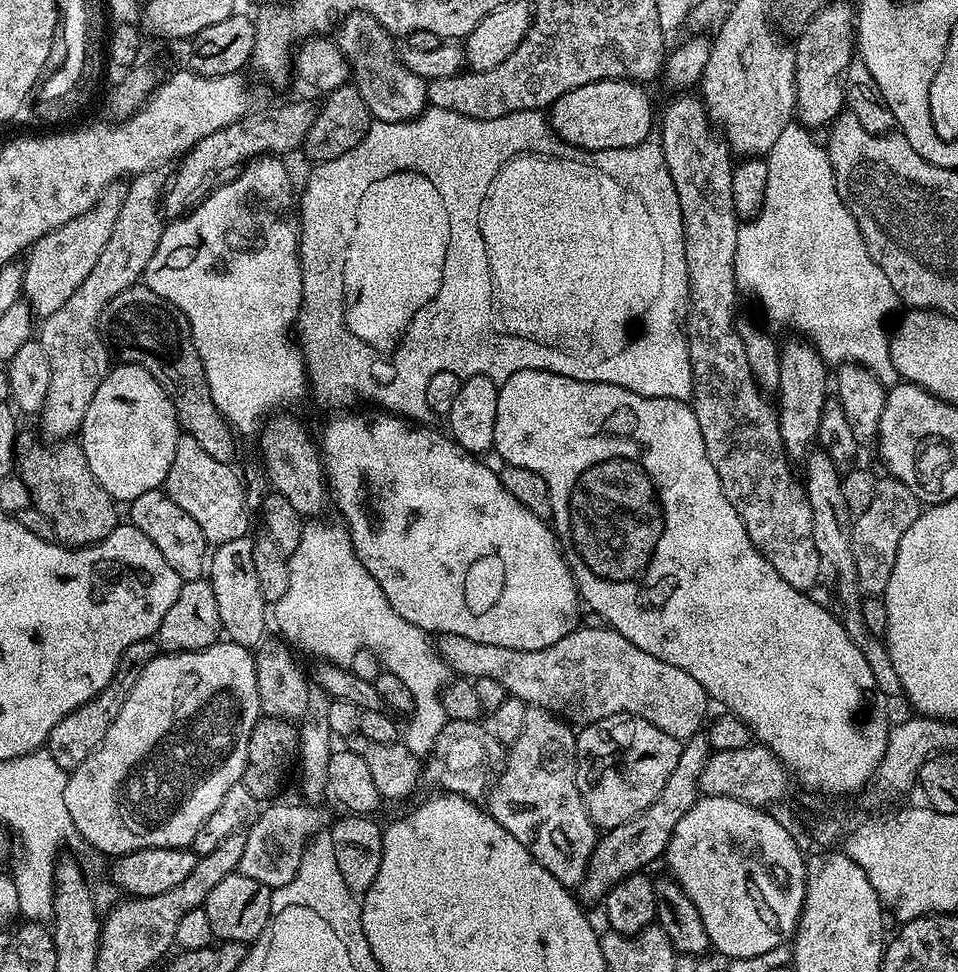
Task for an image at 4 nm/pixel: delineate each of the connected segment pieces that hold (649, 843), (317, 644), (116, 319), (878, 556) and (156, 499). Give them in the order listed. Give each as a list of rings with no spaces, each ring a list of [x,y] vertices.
[[[707,735],[691,736],[689,740],[683,741],[678,754],[678,766],[674,766],[674,771],[671,772],[666,786],[662,786],[662,794],[658,794],[658,798],[654,798],[654,802],[650,802],[650,806],[646,806],[646,810],[639,812],[632,820],[622,822],[622,826],[617,828],[607,829],[597,839],[596,849],[588,863],[588,872],[584,876],[584,881],[578,885],[578,896],[581,901],[596,899],[596,901],[599,901],[607,896],[608,891],[622,878],[633,876],[635,872],[644,872],[647,869],[647,864],[654,863],[659,856],[661,859],[667,853],[668,843],[674,834],[674,828],[678,826],[678,822],[686,814],[686,810],[690,810],[690,806],[694,806],[694,802],[701,795],[700,775],[702,774],[702,766],[706,766],[709,755],[710,749]]]
[[[308,522],[304,525],[302,542],[298,542],[298,550],[288,556],[290,566],[290,586],[286,594],[274,606],[276,624],[280,627],[279,635],[289,645],[301,648],[316,660],[336,665],[347,665],[358,650],[370,650],[380,659],[383,671],[395,674],[401,682],[414,694],[415,710],[410,713],[412,720],[402,732],[402,742],[412,753],[421,758],[427,757],[436,745],[438,734],[442,734],[442,726],[449,721],[442,703],[442,693],[450,679],[450,669],[439,651],[430,641],[429,633],[418,626],[406,622],[402,614],[394,614],[394,606],[386,602],[386,594],[382,594],[382,586],[374,582],[370,570],[362,566],[358,554],[352,548],[352,540],[348,537],[347,527],[343,523],[320,524],[324,522]]]
[[[133,286],[122,290],[122,294],[115,296],[106,306],[106,310],[102,310],[100,334],[117,361],[142,366],[163,386],[172,399],[176,421],[180,424],[183,435],[196,439],[202,445],[202,450],[210,454],[210,458],[218,458],[218,462],[223,464],[232,464],[235,461],[237,437],[224,420],[224,415],[214,406],[214,398],[210,398],[210,386],[206,382],[202,358],[194,346],[192,328],[178,309],[158,298],[158,294],[154,294],[147,286]]]
[[[891,476],[881,477],[874,490],[874,500],[858,517],[853,519],[851,542],[856,562],[857,582],[865,595],[883,595],[893,573],[894,559],[903,534],[917,521],[922,502],[900,480]]]
[[[157,490],[142,494],[137,500],[131,501],[130,508],[132,508],[130,523],[138,530],[142,530],[142,534],[146,534],[146,538],[150,538],[150,542],[154,542],[154,546],[158,546],[162,558],[166,558],[166,562],[170,562],[170,566],[174,566],[181,581],[201,579],[209,571],[210,545],[208,539],[202,534],[198,522],[194,522],[194,518],[190,518],[190,514],[186,514],[186,510],[182,510],[182,506],[178,506],[178,502],[170,499],[167,492]]]

